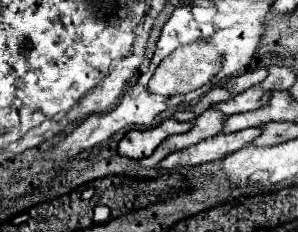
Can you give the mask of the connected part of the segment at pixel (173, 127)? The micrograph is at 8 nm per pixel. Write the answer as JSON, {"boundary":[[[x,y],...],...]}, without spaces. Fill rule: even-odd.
{"boundary":[[[164,120],[160,126],[156,128],[148,128],[148,130],[130,130],[120,142],[118,142],[118,154],[124,158],[146,158],[148,154],[152,154],[156,150],[156,146],[172,136],[172,134],[180,134],[184,130],[190,130],[190,122],[176,122],[176,120]]]}

